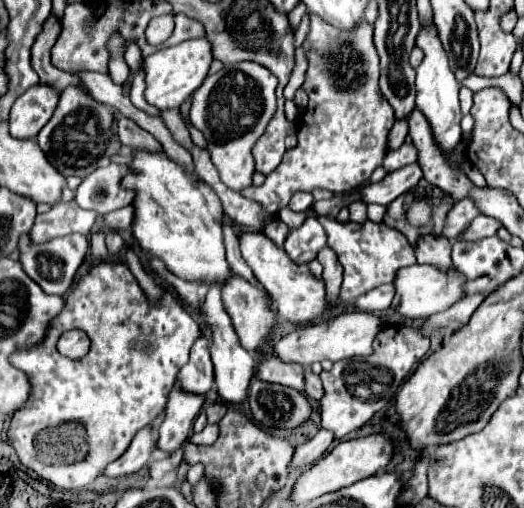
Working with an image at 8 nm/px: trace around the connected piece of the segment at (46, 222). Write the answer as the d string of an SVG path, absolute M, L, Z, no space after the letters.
M61 201L51 211L35 217L31 239L35 243L45 243L53 237L71 235L71 233L87 235L95 225L95 219L97 219L95 211L81 209L77 201L69 201L69 203Z

